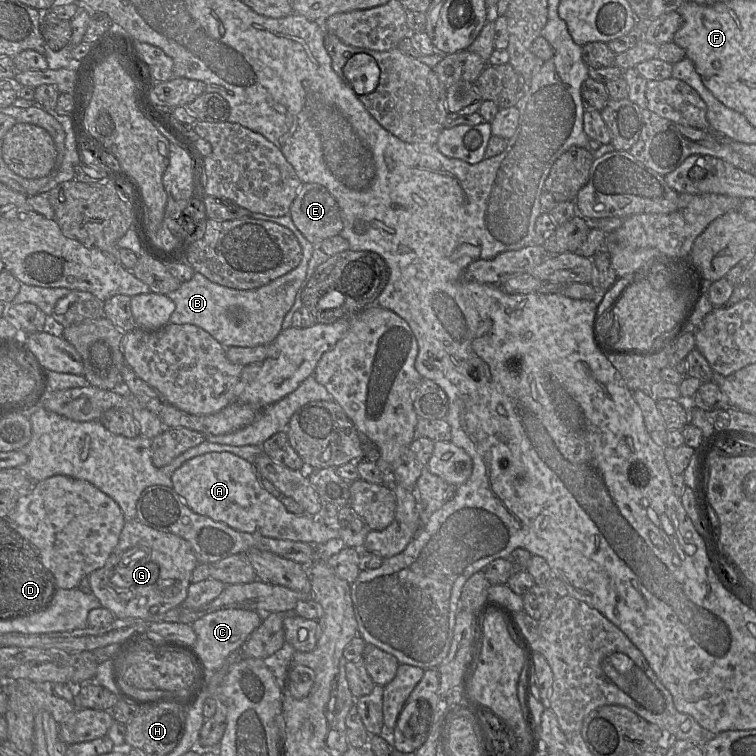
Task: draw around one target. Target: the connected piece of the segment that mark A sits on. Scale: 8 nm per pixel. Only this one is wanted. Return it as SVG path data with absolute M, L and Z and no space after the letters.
M209 452L193 457L177 468L171 479L172 488L193 512L236 530L309 544L335 545L339 542L340 528L329 527L318 517L289 512L261 485L254 464L230 452Z

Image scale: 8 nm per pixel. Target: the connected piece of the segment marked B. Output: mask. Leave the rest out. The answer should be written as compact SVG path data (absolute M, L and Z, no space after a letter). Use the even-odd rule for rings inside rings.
M240 207L238 215L239 217L250 217L274 222L291 230L301 246L302 258L299 265L290 272L254 290L237 290L221 286L211 282L202 274L195 272L189 281L181 283L177 290L166 294L175 304L175 310L170 316L169 323L198 326L208 332L224 348L233 346L254 347L272 343L277 338L282 331L284 317L292 308L296 295L306 278L308 262L314 251L314 245L298 230L289 214L274 217ZM232 306L243 308L245 311L244 321L230 322L228 309Z

